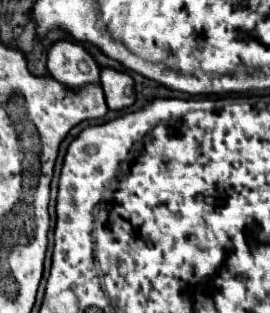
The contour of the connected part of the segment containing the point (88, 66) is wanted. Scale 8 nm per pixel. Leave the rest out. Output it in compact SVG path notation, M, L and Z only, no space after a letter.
M57 41L51 47L47 69L55 81L73 91L85 85L99 83L101 73L101 69L93 61L93 57L83 49L83 45L73 41Z

